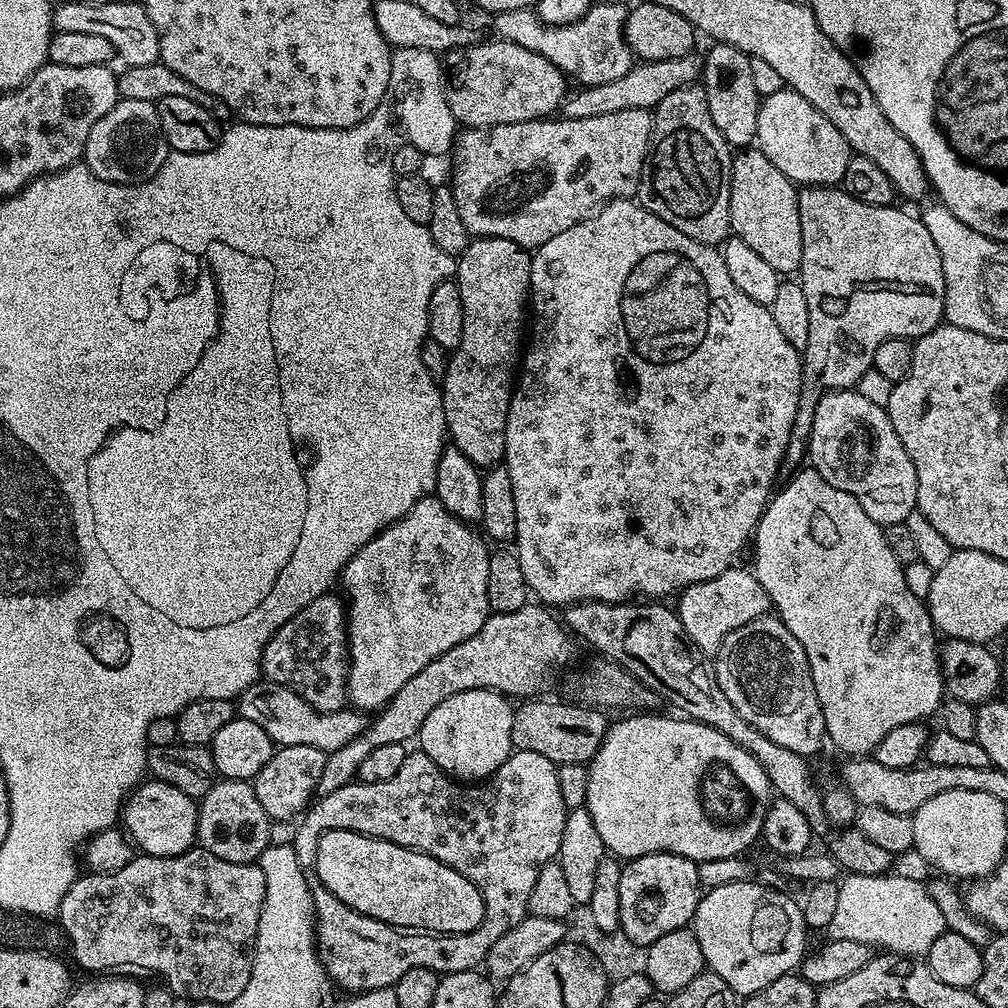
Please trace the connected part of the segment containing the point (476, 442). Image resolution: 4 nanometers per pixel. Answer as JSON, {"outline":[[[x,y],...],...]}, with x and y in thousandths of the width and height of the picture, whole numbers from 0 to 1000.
{"outline":[[[478,234],[469,237],[461,250],[454,256],[454,261],[450,271],[450,277],[456,295],[458,296],[458,339],[454,339],[454,343],[447,346],[444,355],[444,366],[440,368],[438,374],[438,392],[440,394],[440,410],[442,411],[442,433],[446,438],[447,443],[453,444],[476,466],[491,464],[500,455],[500,428],[502,427],[502,415],[504,414],[504,404],[508,398],[508,390],[510,388],[510,378],[514,373],[514,362],[518,357],[518,337],[516,341],[516,332],[522,329],[522,307],[526,302],[526,268],[528,267],[528,256],[525,247],[514,244],[510,240],[506,240],[502,236],[486,236]]]}

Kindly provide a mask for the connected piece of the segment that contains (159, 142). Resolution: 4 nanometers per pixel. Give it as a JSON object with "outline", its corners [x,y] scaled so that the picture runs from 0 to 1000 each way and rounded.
{"outline":[[[120,97],[109,113],[93,121],[93,129],[89,129],[89,137],[85,137],[81,161],[105,181],[140,183],[163,164],[168,150],[161,133],[161,121],[157,121],[155,104]]]}

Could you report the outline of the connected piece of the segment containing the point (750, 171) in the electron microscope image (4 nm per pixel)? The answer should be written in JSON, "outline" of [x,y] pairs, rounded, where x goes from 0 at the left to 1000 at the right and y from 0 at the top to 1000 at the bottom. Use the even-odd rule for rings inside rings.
{"outline":[[[743,145],[737,149],[731,150],[726,157],[726,172],[724,173],[724,224],[725,233],[731,234],[737,245],[743,251],[747,250],[751,254],[749,257],[754,262],[759,262],[766,266],[767,271],[790,272],[794,269],[796,260],[796,220],[792,212],[792,196],[794,195],[791,184],[787,183],[760,153],[754,151],[753,146]]]}

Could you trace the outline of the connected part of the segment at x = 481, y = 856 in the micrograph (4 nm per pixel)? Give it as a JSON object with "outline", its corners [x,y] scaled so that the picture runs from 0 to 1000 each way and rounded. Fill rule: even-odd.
{"outline":[[[416,744],[406,745],[403,756],[399,756],[399,764],[395,764],[395,768],[391,768],[391,772],[383,772],[383,776],[350,776],[339,780],[339,784],[331,784],[331,788],[323,788],[317,790],[301,807],[298,818],[294,821],[294,830],[288,833],[292,847],[296,847],[296,859],[302,864],[304,871],[304,879],[308,883],[308,891],[312,895],[312,903],[313,904],[313,943],[317,946],[317,952],[321,955],[321,960],[325,964],[325,971],[329,973],[334,981],[342,980],[342,985],[352,986],[354,984],[366,984],[367,982],[375,982],[376,980],[389,980],[395,970],[399,970],[399,966],[403,966],[403,962],[411,962],[412,960],[422,960],[423,962],[431,962],[438,966],[445,964],[467,964],[475,961],[479,957],[480,952],[486,946],[486,938],[490,938],[490,935],[494,935],[494,931],[498,931],[498,927],[502,927],[502,923],[510,923],[510,919],[514,919],[514,915],[518,915],[521,909],[525,908],[524,896],[526,895],[526,883],[530,883],[530,875],[534,871],[534,863],[538,863],[538,859],[549,856],[556,848],[556,840],[558,839],[558,823],[562,823],[562,812],[565,803],[558,796],[558,787],[554,785],[554,768],[552,767],[553,758],[546,756],[546,752],[540,751],[538,748],[530,748],[530,744],[518,744],[517,746],[509,745],[508,749],[502,752],[502,756],[498,756],[498,760],[494,760],[494,764],[489,770],[484,771],[479,776],[453,776],[438,765],[427,751]],[[329,823],[345,823],[356,825],[360,829],[370,829],[371,832],[381,832],[383,835],[393,836],[395,839],[409,841],[411,844],[421,845],[423,848],[430,849],[435,855],[440,856],[444,860],[448,860],[460,869],[464,869],[466,875],[478,879],[480,889],[480,914],[470,923],[464,926],[454,926],[452,928],[436,928],[422,924],[401,924],[396,921],[389,920],[383,915],[372,913],[363,907],[356,906],[355,903],[349,902],[345,898],[341,898],[337,891],[333,891],[316,873],[316,869],[313,864],[313,848],[315,844],[315,835],[324,824]]]}

